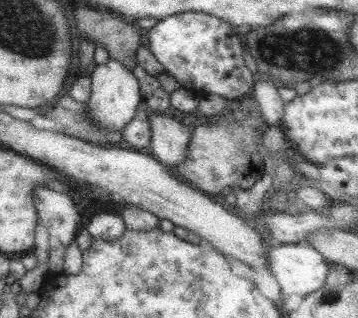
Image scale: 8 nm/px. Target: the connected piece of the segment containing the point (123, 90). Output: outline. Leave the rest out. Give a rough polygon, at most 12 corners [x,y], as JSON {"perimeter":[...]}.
{"perimeter":[[110,58],[89,69],[84,103],[101,129],[138,112],[138,80]]}

